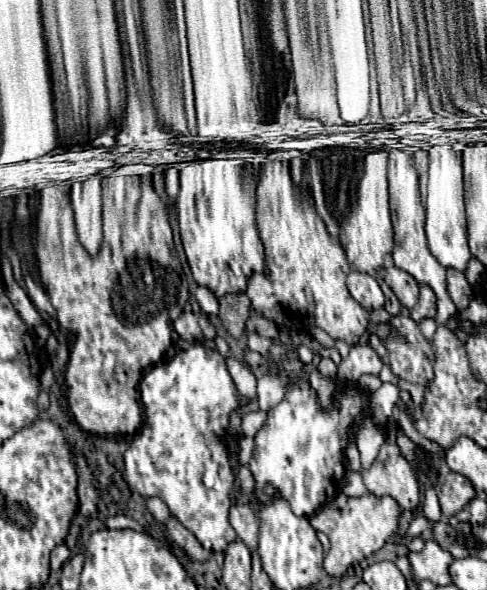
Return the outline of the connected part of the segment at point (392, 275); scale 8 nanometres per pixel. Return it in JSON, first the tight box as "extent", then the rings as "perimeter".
{"extent":[385,267,419,309],"perimeter":[[[389,267],[385,271],[385,283],[391,287],[391,291],[397,295],[397,299],[401,301],[403,307],[413,309],[417,305],[419,283],[409,273],[405,273],[397,267]]]}

